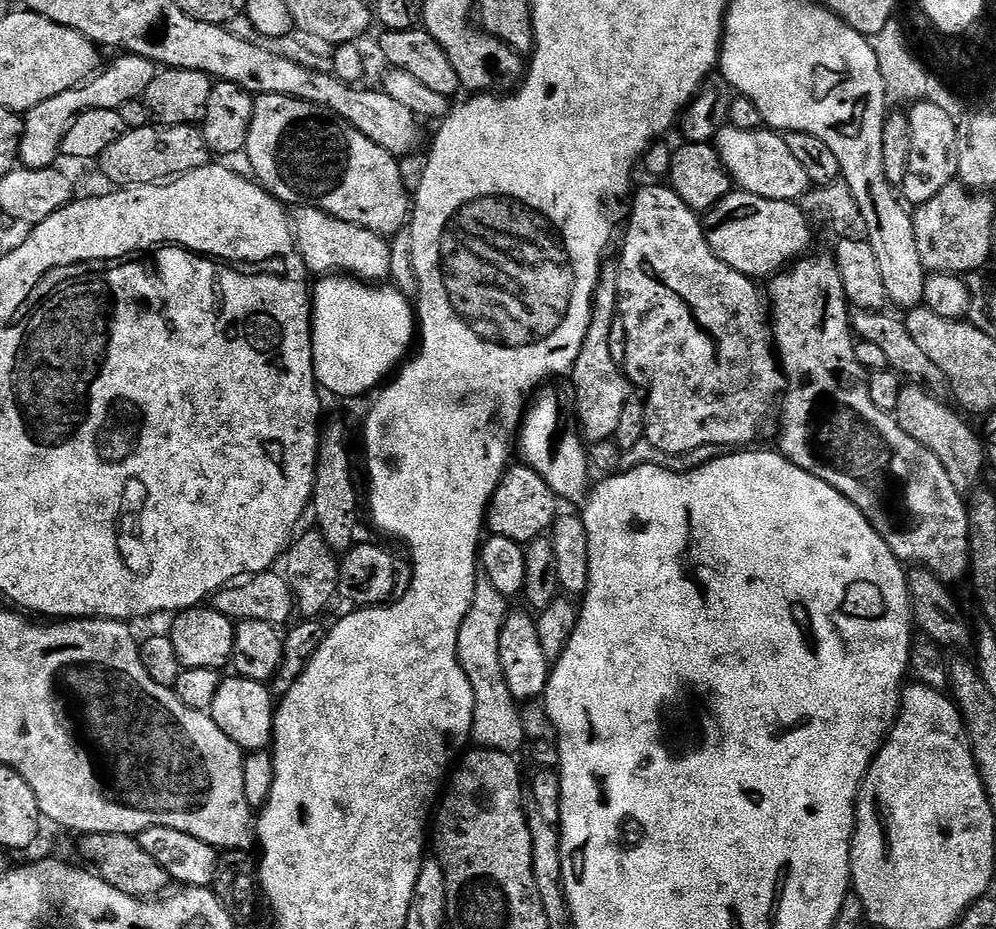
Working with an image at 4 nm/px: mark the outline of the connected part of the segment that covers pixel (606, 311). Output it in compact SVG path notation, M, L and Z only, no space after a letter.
M612 262L605 263L600 270L600 281L592 299L592 317L586 330L586 342L582 342L578 362L574 362L570 373L572 388L576 391L576 416L580 419L581 428L579 431L589 445L615 437L618 420L622 418L622 410L626 410L630 399L630 381L624 375L621 361L610 354L610 330L613 322L618 319L619 273L619 267Z

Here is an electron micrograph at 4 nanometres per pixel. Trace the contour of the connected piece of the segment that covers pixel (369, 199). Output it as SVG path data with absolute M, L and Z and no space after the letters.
M256 96L255 102L254 114L252 115L250 130L248 131L246 157L248 156L248 164L252 167L253 173L251 172L251 175L258 181L260 187L265 188L271 196L275 196L285 206L317 208L326 214L342 218L342 222L361 224L363 228L368 228L371 232L377 232L385 238L391 238L397 232L405 231L406 225L410 220L410 190L402 182L400 160L397 157L390 155L386 150L382 150L382 146L370 142L370 138L366 138L366 134L354 130L354 126L350 126L342 118L332 115L331 112L327 112L324 108L318 107L317 104L302 102L289 96Z

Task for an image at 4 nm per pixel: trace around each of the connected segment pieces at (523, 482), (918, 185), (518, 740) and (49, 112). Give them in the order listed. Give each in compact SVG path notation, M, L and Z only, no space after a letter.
M527 466L509 467L504 473L504 478L500 482L500 488L492 495L492 502L488 505L488 514L486 517L486 528L493 536L501 536L502 538L510 538L514 542L522 545L529 545L532 541L543 537L545 533L551 529L558 517L558 497L554 490L550 490L550 486L541 476L532 468Z
M916 102L910 109L912 112L907 113L910 122L910 162L902 185L902 196L909 205L919 206L930 202L938 190L958 177L958 124L938 105Z
M483 574L477 575L472 605L458 634L456 657L460 659L460 665L476 699L472 740L482 748L516 754L520 747L525 747L526 741L520 721L520 708L510 694L510 686L506 686L502 670L500 635L510 611L508 604L509 601L502 594L498 594L498 590L494 590L494 582L490 582Z
M120 54L117 56L120 57L113 62L112 68L106 69L107 67L105 67L103 70L97 71L92 79L85 80L80 87L65 90L64 93L58 94L54 98L46 98L46 102L38 102L38 106L34 106L26 113L23 117L24 133L20 143L20 164L23 167L33 168L34 170L53 167L57 163L56 159L61 159L60 147L66 138L66 130L70 130L70 126L78 114L82 114L86 110L114 110L118 112L122 106L126 106L126 102L139 100L143 97L146 86L150 86L150 82L154 82L158 65L153 60L147 60L141 56L131 54Z

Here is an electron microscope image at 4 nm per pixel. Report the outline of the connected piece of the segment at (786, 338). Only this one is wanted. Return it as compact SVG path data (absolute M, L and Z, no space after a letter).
M828 254L828 256L812 255L805 255L787 270L776 273L775 276L767 281L768 292L766 288L766 300L770 305L772 339L778 363L784 369L784 374L788 378L789 385L791 385L791 388L785 391L782 403L778 408L778 424L780 420L780 445L778 445L778 451L780 455L791 460L794 466L814 474L814 478L822 478L822 482L834 486L834 490L838 490L846 499L851 500L852 505L871 522L876 533L887 542L892 553L901 562L907 562L909 565L930 570L938 579L944 581L945 584L956 586L956 583L963 576L965 579L970 572L968 567L970 562L968 505L965 497L956 491L954 482L950 482L950 474L946 474L942 462L938 458L934 458L934 454L930 454L930 450L926 450L926 446L914 442L914 438L910 438L910 434L906 434L906 430L900 428L900 423L896 420L895 415L878 410L878 406L874 406L874 402L870 402L870 390L868 389L869 373L865 372L856 357L857 341L854 339L852 330L850 305L846 298L846 290L842 290L842 274L838 274L836 269L836 257L832 254Z

